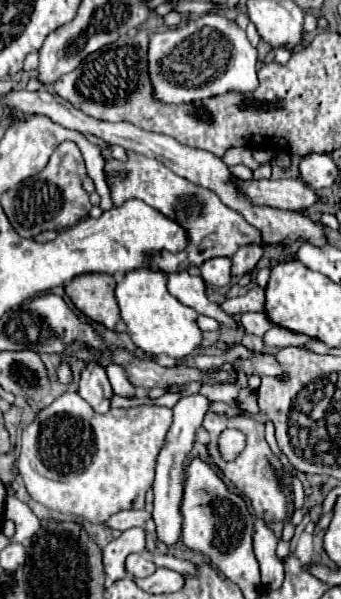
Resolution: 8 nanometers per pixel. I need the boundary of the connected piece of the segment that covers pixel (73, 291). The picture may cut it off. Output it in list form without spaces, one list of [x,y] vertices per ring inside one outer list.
[[[80,274],[66,284],[66,294],[74,306],[88,318],[104,324],[114,332],[126,332],[114,298],[116,280],[110,274]]]

